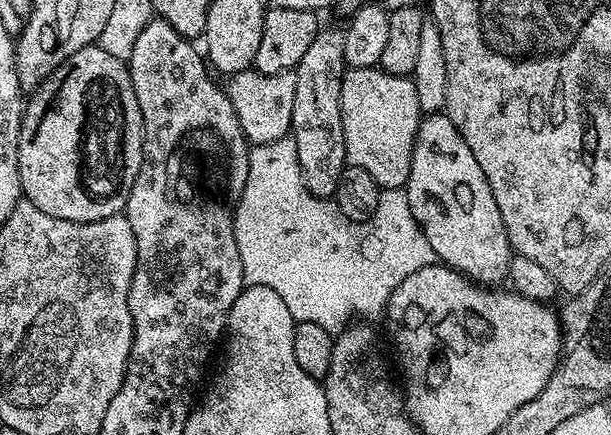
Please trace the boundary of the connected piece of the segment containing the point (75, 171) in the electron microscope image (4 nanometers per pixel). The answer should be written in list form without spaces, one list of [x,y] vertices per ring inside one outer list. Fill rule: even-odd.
[[[94,43],[74,45],[69,53],[62,55],[47,69],[37,72],[31,78],[24,94],[24,110],[20,120],[20,134],[18,135],[18,179],[23,196],[29,197],[38,207],[46,207],[50,215],[62,215],[70,219],[94,219],[98,215],[106,215],[111,209],[120,209],[128,197],[130,187],[134,183],[134,175],[138,171],[138,163],[142,155],[142,111],[138,111],[138,99],[134,99],[134,87],[128,74],[128,66],[123,61],[114,59],[114,55],[102,51]]]

